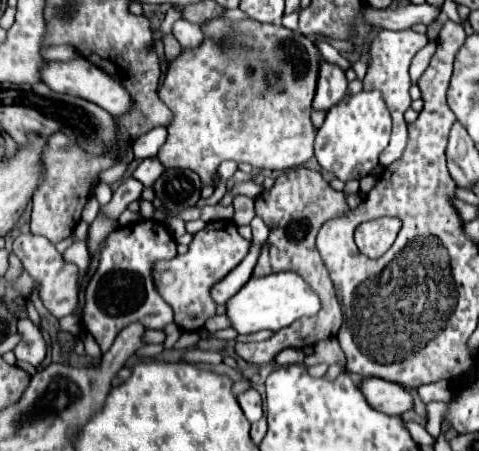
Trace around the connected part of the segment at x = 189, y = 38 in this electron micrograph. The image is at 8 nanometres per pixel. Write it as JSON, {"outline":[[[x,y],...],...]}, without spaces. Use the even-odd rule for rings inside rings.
{"outline":[[[178,20],[178,22],[174,22],[172,34],[174,34],[174,38],[180,42],[182,48],[196,48],[196,44],[202,42],[202,38],[204,38],[202,28],[200,28],[198,24],[188,22],[188,20]]]}

